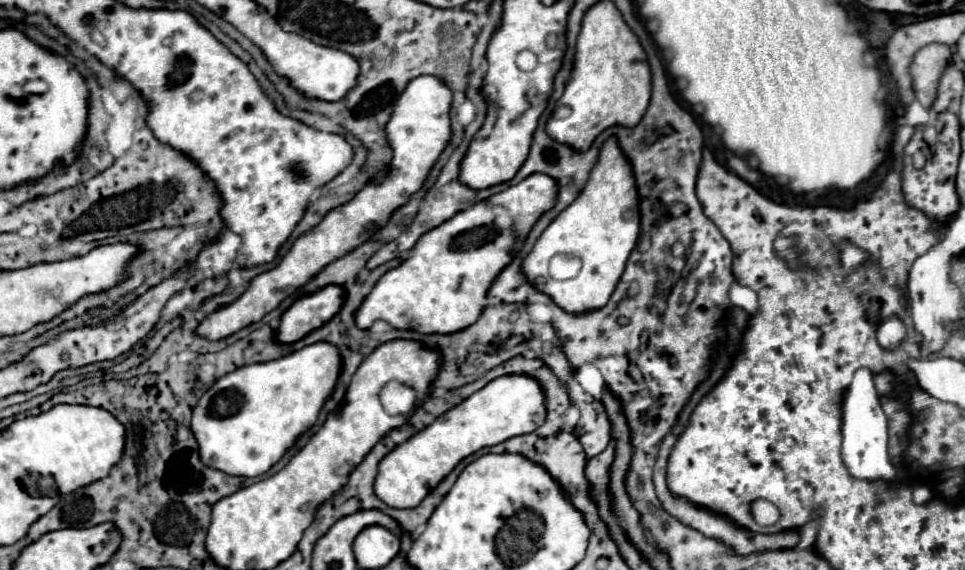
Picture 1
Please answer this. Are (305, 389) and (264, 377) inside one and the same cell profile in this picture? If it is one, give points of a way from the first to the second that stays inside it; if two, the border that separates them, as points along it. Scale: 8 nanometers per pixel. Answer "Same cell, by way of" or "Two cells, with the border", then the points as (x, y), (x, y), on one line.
Same cell, by way of (288, 377)

